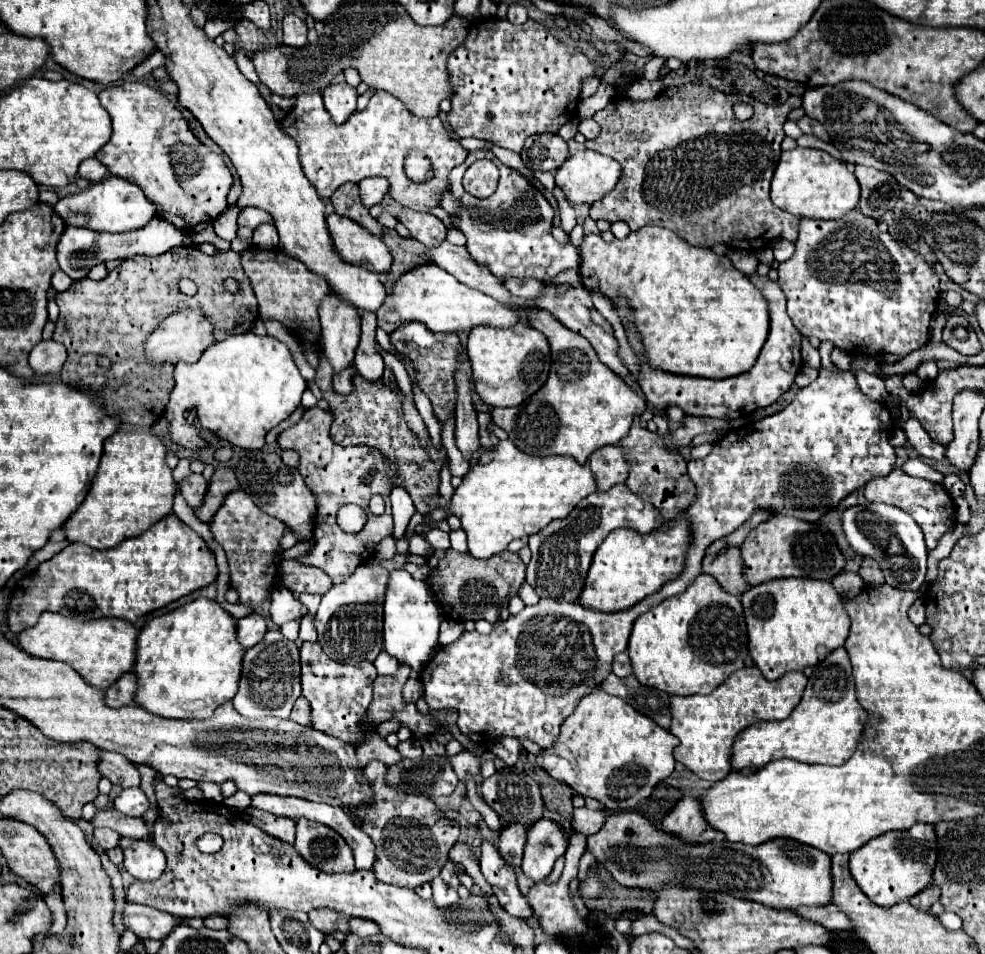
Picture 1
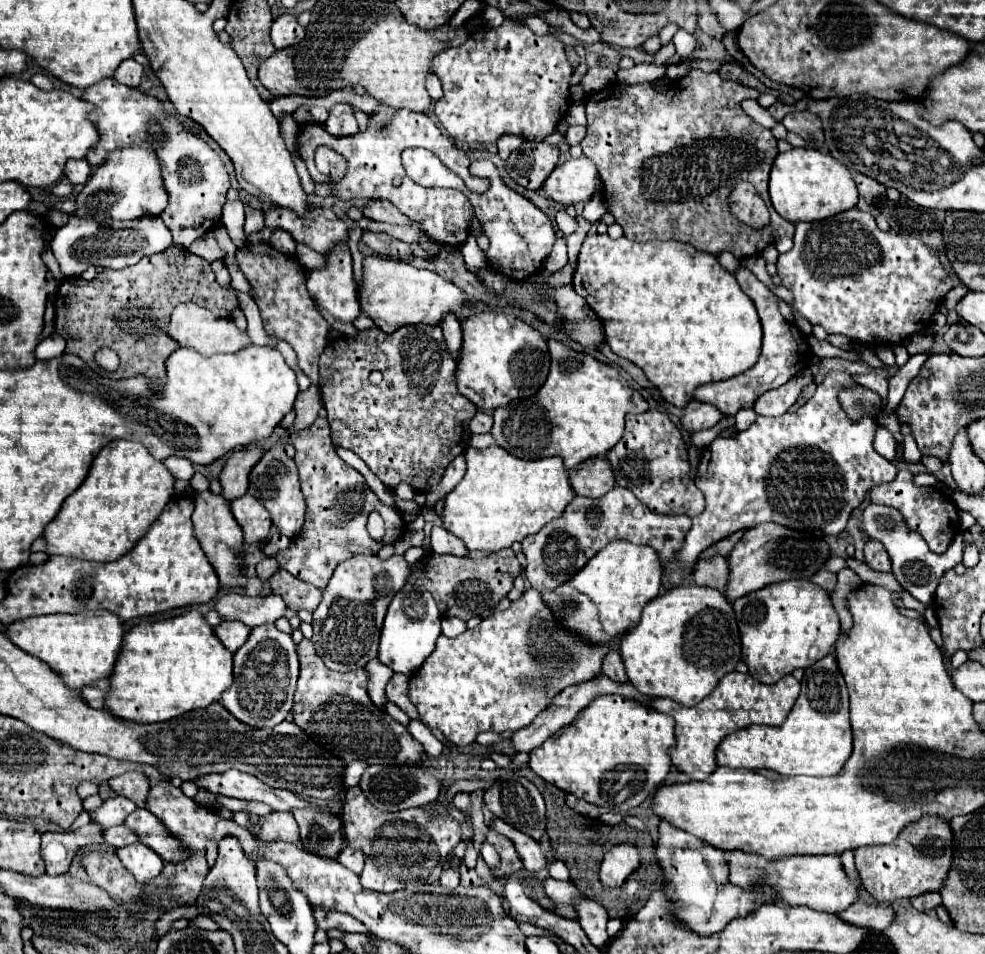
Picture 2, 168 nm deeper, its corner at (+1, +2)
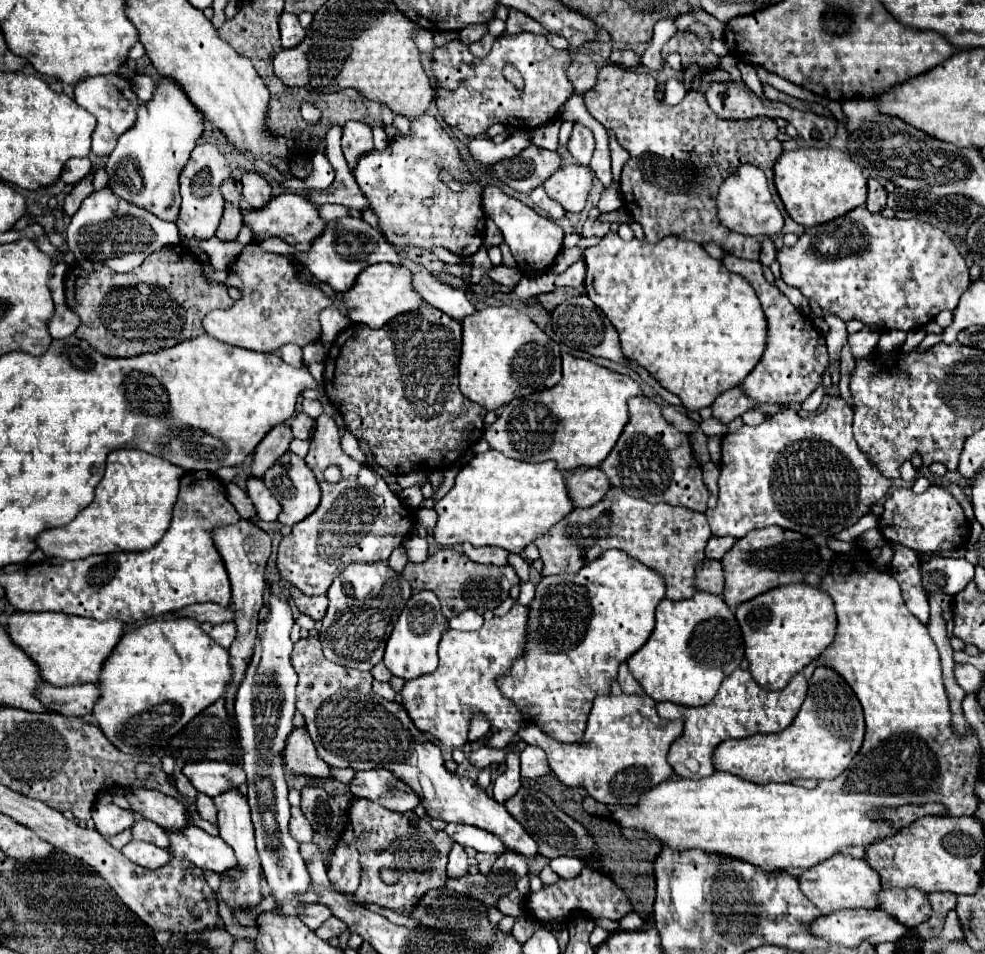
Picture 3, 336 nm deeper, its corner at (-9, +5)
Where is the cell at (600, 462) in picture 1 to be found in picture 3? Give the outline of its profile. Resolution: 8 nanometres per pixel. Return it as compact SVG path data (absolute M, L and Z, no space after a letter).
M580 467L574 471L566 471L564 479L566 479L566 487L568 487L568 495L572 499L572 505L576 509L596 505L610 489L610 483L608 483L604 471L600 471L598 467L594 467L594 469Z

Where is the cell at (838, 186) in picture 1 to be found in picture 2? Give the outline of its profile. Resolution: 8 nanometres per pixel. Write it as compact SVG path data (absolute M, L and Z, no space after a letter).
M792 148L778 154L774 160L770 172L770 200L776 212L786 220L810 222L854 208L858 202L858 190L850 170L830 154L822 154L814 148Z

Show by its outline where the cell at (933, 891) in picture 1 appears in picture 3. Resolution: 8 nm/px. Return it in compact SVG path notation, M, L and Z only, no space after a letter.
M930 893L930 903L936 915L946 915L956 907L958 897L954 893Z

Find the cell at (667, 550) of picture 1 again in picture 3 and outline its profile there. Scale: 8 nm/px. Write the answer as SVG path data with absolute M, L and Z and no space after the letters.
M608 549L578 573L542 577L536 585L536 595L528 605L526 647L510 671L496 679L498 689L520 709L526 723L540 727L548 737L560 743L580 743L594 697L610 693L610 685L616 681L620 663L648 641L654 629L654 609L662 599L664 579L654 575L654 571L648 571L638 559L616 549Z

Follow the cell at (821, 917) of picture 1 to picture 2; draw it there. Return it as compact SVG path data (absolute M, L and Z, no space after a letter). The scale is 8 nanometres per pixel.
M856 900L854 904L850 904L846 910L836 914L840 920L858 926L858 928L868 928L868 930L876 930L882 932L892 920L894 920L894 912L888 908L886 902L868 902L868 900Z

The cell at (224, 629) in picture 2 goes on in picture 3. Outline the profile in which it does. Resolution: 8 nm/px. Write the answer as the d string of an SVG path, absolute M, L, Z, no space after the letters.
M220 623L220 625L214 625L212 631L208 633L210 639L214 639L220 647L230 647L232 641L236 639L236 625L234 623Z

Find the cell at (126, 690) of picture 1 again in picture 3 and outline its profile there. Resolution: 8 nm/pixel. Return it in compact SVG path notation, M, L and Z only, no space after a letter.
M48 683L40 685L34 693L44 707L50 707L54 713L66 717L86 717L92 713L92 707L98 701L98 685L82 683L72 687L52 687Z

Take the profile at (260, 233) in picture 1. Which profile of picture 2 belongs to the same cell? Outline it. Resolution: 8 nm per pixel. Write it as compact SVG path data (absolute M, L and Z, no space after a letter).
M248 204L246 206L246 224L244 224L244 232L252 234L252 232L262 232L264 230L264 212L262 210L252 210Z

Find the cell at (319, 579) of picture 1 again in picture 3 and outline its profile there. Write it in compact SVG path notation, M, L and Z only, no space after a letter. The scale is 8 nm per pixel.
M290 587L290 593L292 593L292 601L294 605L298 607L298 611L302 615L308 615L310 619L314 621L320 621L326 613L326 607L328 607L328 597L326 595L318 595L318 597L306 597L302 595L300 591L296 591L296 587Z

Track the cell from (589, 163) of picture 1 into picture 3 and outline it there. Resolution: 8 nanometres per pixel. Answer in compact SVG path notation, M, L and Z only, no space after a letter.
M564 165L542 183L546 195L560 203L564 211L580 213L592 189L592 171L580 165Z

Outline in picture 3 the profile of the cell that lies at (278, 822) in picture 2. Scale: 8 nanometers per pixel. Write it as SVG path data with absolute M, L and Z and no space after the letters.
M292 807L292 819L290 819L290 835L298 841L298 843L306 843L312 841L312 825L306 821L306 817L302 815L300 807Z

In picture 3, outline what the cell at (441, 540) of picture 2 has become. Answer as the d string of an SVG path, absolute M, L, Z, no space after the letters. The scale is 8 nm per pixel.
M462 545L464 555L476 563L490 563L490 565L508 565L508 551L500 547L472 547Z

